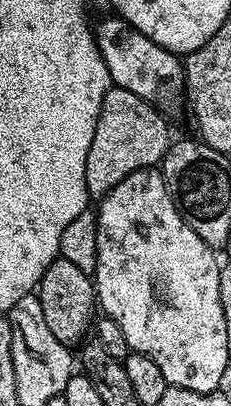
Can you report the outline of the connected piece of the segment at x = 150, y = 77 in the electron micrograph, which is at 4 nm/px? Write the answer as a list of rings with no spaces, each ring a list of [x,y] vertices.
[[[117,17],[100,25],[96,30],[98,47],[102,50],[104,60],[108,64],[111,83],[122,89],[128,89],[140,96],[144,101],[153,104],[160,102],[174,102],[184,94],[184,66],[180,61],[179,55],[173,54],[171,50],[160,48],[148,36],[137,32],[126,32],[122,38],[124,26]]]

